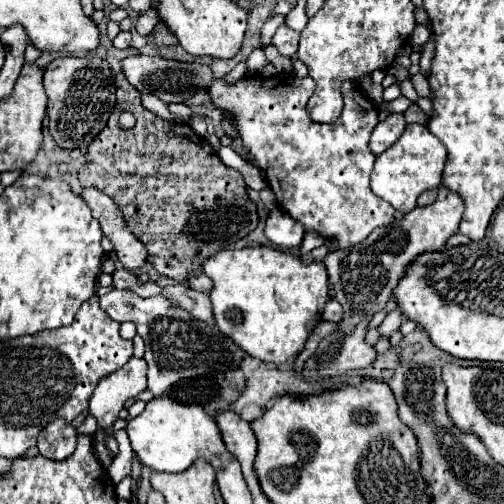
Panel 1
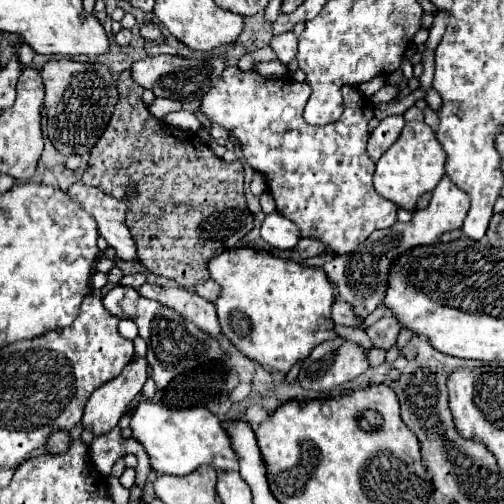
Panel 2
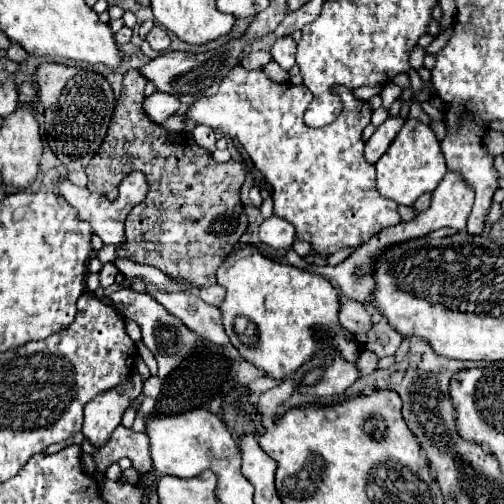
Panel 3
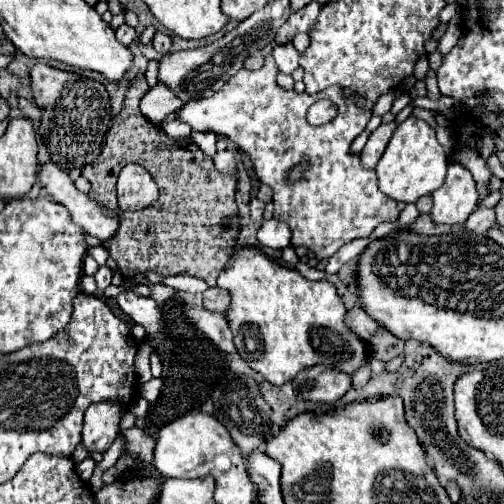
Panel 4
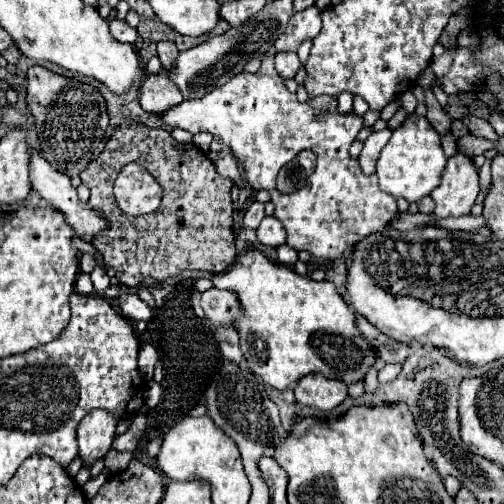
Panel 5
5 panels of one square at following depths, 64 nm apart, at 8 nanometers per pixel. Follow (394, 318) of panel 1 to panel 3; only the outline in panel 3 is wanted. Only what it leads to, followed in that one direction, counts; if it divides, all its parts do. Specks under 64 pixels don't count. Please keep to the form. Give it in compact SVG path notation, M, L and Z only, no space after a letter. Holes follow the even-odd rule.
M382 320L370 328L366 348L372 350L378 358L384 358L384 356L394 356L400 344L402 336L394 328L390 328L386 320Z

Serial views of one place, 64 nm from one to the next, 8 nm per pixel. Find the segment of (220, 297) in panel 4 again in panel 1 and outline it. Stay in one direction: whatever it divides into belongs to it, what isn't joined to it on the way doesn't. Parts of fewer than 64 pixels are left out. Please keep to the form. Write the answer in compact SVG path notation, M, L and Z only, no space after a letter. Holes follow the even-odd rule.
M198 274L198 276L190 276L188 286L202 292L202 294L210 294L212 292L212 280L206 274Z

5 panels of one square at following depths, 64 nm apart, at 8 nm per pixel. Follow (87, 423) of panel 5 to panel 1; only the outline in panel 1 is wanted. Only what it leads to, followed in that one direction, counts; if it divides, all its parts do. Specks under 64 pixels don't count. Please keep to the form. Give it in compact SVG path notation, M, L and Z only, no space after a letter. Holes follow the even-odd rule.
M130 358L114 374L100 380L96 392L88 402L88 414L96 418L100 430L108 430L118 420L120 410L128 398L136 398L146 388L146 364L144 358Z

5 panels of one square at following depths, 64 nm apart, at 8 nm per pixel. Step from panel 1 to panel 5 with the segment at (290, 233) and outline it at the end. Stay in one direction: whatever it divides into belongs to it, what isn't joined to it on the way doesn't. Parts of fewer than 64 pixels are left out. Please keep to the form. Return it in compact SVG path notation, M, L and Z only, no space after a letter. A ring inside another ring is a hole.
M264 216L264 220L258 226L258 240L272 248L286 242L286 232L284 232L284 226L278 222L278 218Z

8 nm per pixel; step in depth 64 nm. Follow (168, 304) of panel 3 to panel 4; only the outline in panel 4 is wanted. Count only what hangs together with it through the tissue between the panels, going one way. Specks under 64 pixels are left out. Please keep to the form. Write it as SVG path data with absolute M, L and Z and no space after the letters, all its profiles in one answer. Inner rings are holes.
M186 306L186 314L190 316L192 324L202 334L206 334L206 338L210 338L222 352L236 354L234 340L232 340L232 330L228 328L228 320L224 316L212 314L204 308L192 308L192 306Z

